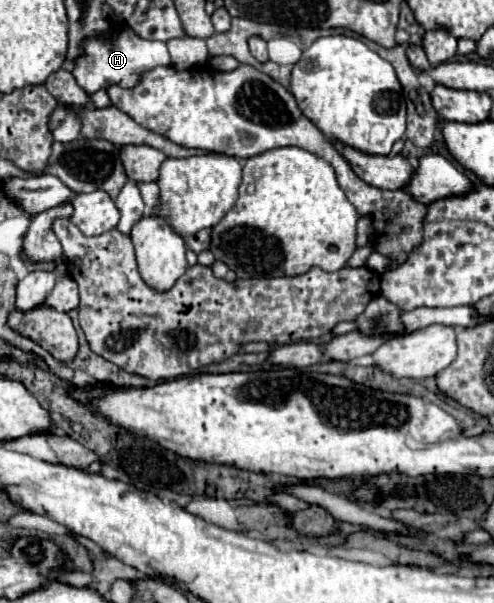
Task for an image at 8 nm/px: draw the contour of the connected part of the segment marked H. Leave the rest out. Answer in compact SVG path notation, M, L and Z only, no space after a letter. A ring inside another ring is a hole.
M121 28L119 34L113 40L85 40L83 44L85 56L75 62L73 76L77 84L85 92L95 92L95 90L105 90L111 84L119 84L121 88L131 88L139 82L141 74L157 68L157 66L169 66L169 52L165 42L155 42L155 40L143 40L131 28Z

